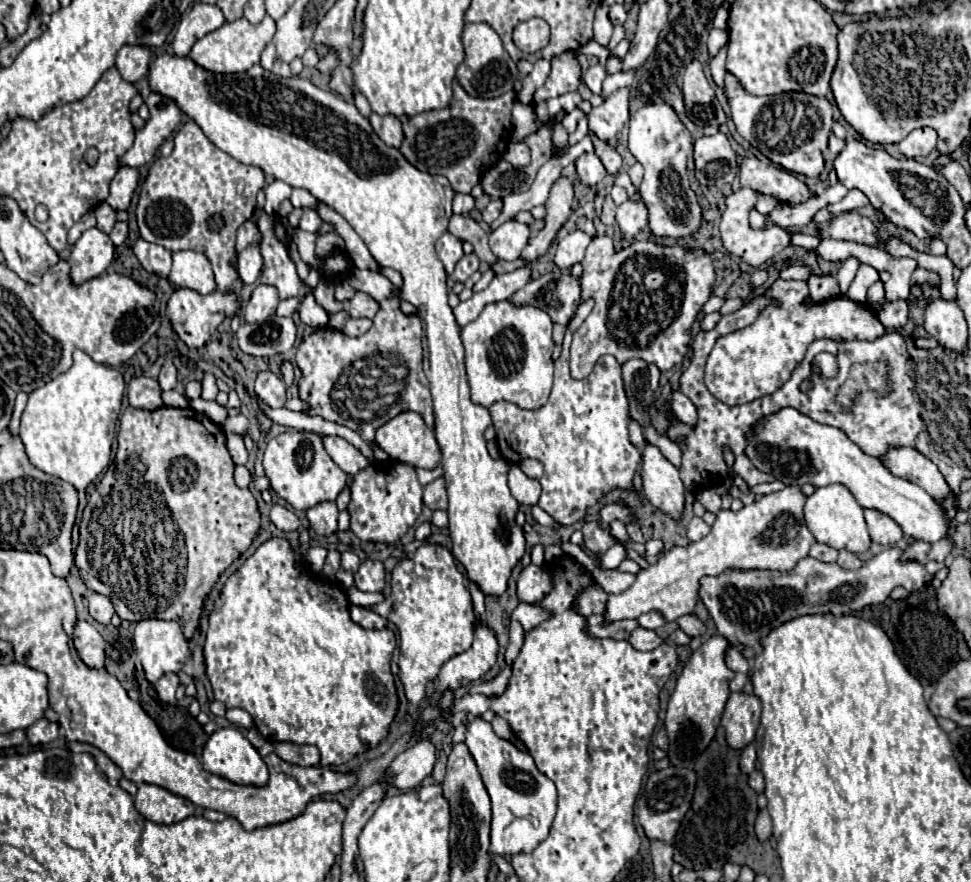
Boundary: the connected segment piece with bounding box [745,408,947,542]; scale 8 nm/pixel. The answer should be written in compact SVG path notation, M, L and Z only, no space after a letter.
M781 408L779 412L773 412L769 416L759 418L751 430L747 432L747 448L745 454L751 460L751 464L767 474L773 474L779 482L783 484L795 484L795 486L803 486L803 484L813 484L813 486L829 486L835 482L845 484L857 498L857 502L863 508L873 508L879 510L883 514L887 514L889 518L893 518L905 532L905 536L913 536L915 540L925 540L925 542L937 542L941 538L947 536L947 524L943 518L943 510L939 508L939 504L917 484L897 478L893 476L879 458L873 458L869 454L865 454L857 444L853 444L839 428L833 426L825 426L819 424L815 420L811 420L809 416L801 414L795 408Z

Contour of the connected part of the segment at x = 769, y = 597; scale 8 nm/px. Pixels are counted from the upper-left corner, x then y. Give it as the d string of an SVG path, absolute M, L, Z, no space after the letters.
M901 546L887 548L881 554L867 560L859 570L845 570L845 568L839 568L837 564L825 564L825 562L819 562L815 558L803 558L793 570L787 570L787 572L727 570L719 576L703 576L703 580L699 580L699 584L701 584L699 598L707 606L711 618L715 620L719 634L725 636L729 640L729 644L737 644L737 642L745 644L745 658L751 662L751 658L761 652L759 640L787 620L793 620L793 618L803 616L803 614L825 614L825 612L849 614L849 612L861 610L865 606L885 602L897 586L903 586L909 592L921 590L925 584L929 584L931 576L925 570L925 566L919 564L917 560L905 560L903 552L905 552L905 548L901 548Z

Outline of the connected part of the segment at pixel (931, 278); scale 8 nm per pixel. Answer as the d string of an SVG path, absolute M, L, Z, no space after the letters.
M917 268L911 276L910 285L925 282L931 284L931 286L938 286L938 274L924 268Z

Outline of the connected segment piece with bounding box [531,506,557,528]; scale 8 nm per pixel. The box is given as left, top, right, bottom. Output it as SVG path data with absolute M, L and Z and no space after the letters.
M531 506L531 516L539 522L539 524L543 524L543 526L551 526L551 528L557 528L557 524L555 524L555 520L547 514L547 512L543 512L539 506Z

